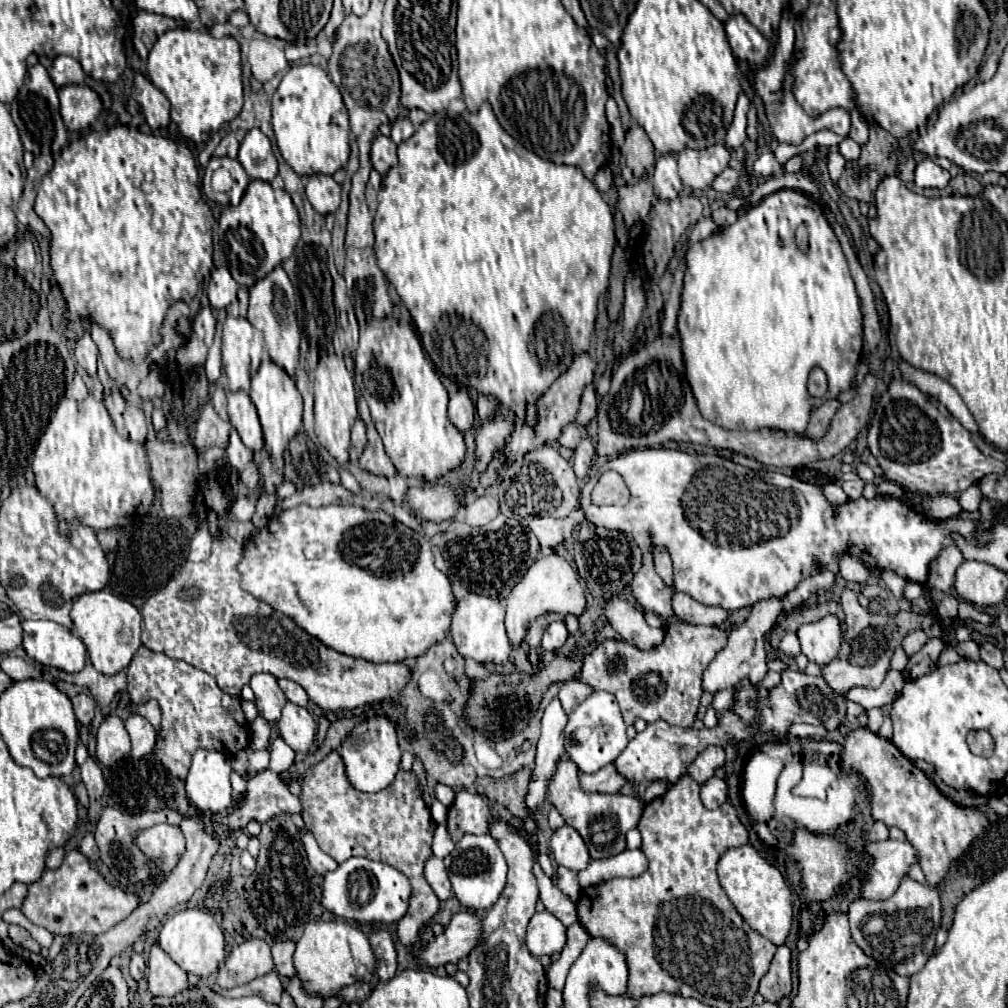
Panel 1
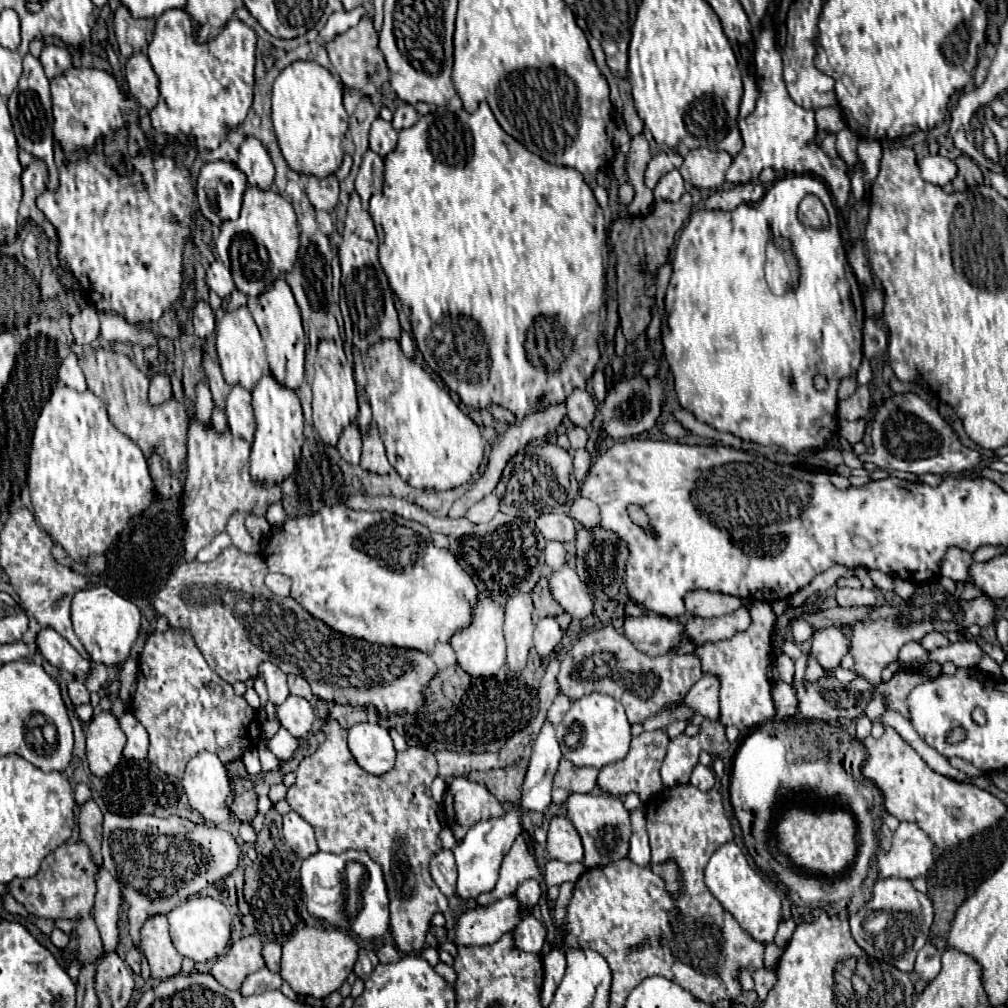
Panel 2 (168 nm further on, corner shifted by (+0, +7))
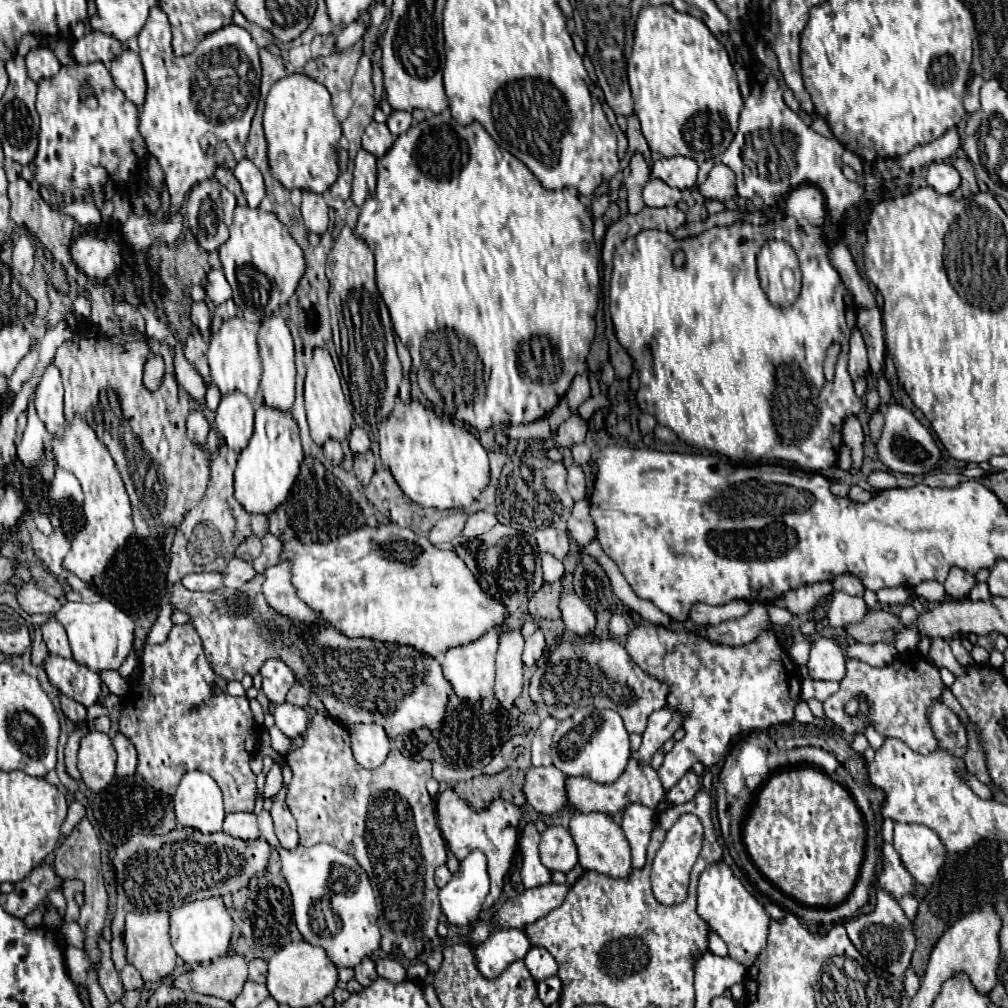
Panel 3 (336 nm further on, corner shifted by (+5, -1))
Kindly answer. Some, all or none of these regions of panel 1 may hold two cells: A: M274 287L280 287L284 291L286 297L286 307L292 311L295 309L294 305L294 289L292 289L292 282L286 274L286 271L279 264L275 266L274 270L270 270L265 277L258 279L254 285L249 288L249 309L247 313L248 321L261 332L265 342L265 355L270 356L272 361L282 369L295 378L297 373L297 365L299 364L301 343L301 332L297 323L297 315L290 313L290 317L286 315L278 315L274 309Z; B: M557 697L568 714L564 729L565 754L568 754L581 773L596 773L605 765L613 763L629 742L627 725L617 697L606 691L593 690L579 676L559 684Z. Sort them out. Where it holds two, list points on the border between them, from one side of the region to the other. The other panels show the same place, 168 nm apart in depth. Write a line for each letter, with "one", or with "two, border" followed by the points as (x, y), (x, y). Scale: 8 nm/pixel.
A: one
B: two, border (593, 690), (580, 702), (568, 714)

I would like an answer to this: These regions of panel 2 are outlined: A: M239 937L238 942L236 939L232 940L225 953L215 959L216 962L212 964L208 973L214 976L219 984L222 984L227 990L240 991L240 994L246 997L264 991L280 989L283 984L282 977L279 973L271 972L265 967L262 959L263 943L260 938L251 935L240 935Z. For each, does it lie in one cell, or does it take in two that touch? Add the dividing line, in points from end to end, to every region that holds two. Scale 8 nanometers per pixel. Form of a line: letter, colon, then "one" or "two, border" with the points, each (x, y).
A: two, border (264, 967), (251, 973), (240, 984), (239, 990)

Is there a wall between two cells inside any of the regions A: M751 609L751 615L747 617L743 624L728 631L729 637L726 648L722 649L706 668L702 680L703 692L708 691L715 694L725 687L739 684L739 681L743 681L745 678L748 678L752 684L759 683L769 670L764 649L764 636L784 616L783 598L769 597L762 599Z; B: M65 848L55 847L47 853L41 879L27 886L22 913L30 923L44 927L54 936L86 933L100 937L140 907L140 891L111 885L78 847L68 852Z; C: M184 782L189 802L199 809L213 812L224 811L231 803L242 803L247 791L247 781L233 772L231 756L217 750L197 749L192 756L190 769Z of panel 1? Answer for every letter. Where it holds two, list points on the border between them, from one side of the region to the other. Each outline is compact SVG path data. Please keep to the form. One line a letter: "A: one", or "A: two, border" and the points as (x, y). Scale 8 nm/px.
A: one
B: two, border (66, 851), (61, 863), (56, 868), (45, 870)
C: two, border (232, 771), (230, 773), (230, 798), (232, 802)

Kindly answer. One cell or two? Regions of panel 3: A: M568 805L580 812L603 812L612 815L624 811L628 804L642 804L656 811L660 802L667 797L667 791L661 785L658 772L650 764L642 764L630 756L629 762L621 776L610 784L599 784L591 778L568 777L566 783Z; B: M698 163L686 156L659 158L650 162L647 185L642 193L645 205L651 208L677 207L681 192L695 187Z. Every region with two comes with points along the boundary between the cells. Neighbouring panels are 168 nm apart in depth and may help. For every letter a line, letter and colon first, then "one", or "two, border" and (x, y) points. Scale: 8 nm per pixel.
A: one
B: two, border (648, 181), (654, 178), (660, 179), (668, 185), (682, 190)

